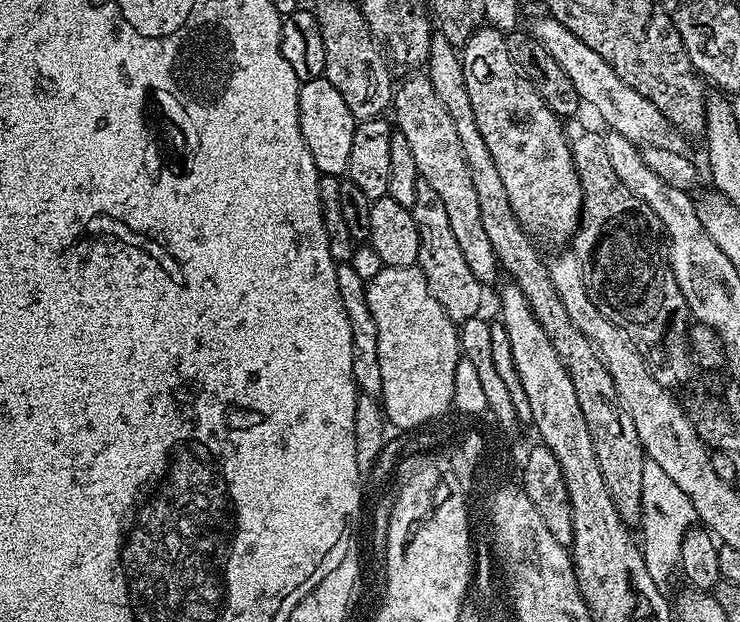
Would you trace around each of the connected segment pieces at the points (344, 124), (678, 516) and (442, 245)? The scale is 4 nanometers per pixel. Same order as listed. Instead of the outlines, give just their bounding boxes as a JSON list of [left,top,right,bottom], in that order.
[[298,80,358,177],[639,459,696,585],[411,179,485,326]]

